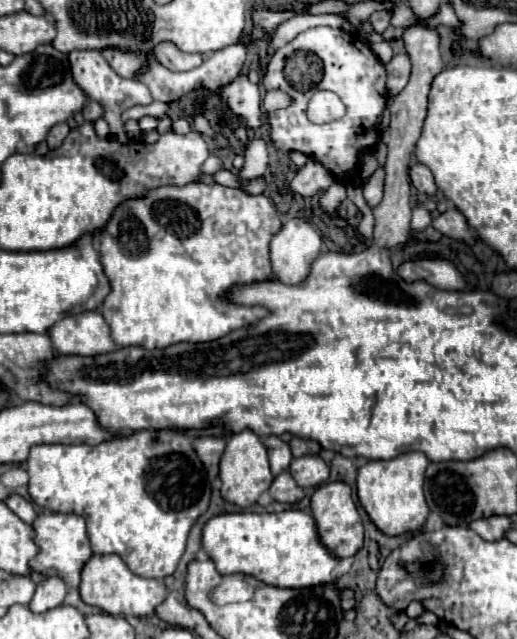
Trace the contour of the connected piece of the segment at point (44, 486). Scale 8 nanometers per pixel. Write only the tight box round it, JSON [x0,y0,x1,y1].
[26,430,210,578]

